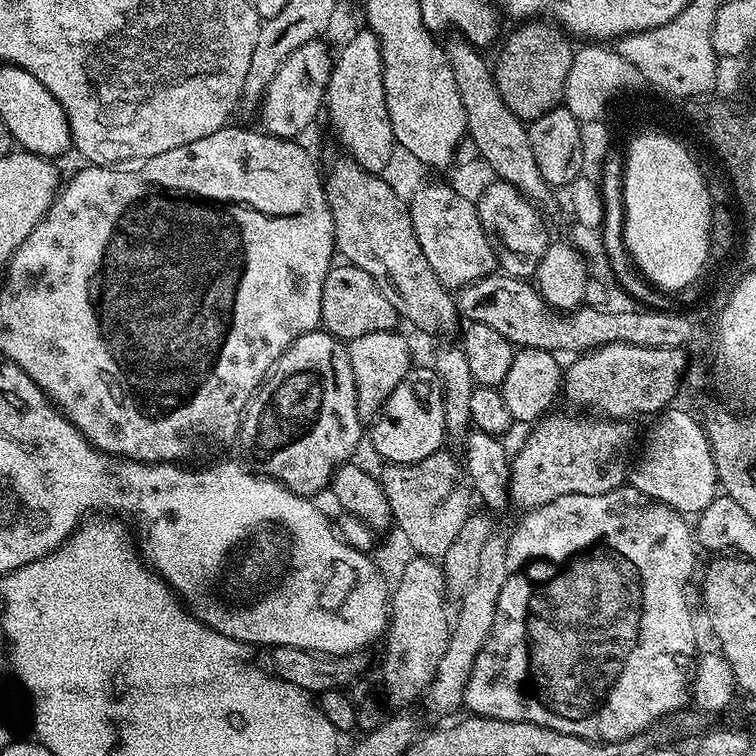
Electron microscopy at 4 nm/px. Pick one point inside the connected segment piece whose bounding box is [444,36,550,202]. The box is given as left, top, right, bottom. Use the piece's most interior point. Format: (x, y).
(502, 138)

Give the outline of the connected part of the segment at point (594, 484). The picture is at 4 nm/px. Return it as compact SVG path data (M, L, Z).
M549 414L539 421L531 429L532 432L524 440L524 445L520 448L520 453L513 455L510 460L510 500L520 507L520 510L531 510L533 508L541 508L544 504L554 502L554 498L562 498L566 494L606 494L615 488L625 487L626 481L629 479L630 462L628 466L628 455L632 452L632 428L628 420L614 420L611 418L596 418L600 420L571 420L568 416L556 416L557 414Z

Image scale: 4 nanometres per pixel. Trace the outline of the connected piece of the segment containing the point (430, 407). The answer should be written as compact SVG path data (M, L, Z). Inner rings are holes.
M430 366L413 367L394 386L394 394L386 398L379 416L371 421L372 448L388 464L413 464L430 458L430 454L445 447L446 429L442 410L442 386L436 372Z

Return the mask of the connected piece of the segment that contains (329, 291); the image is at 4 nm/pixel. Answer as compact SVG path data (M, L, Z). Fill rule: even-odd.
M347 262L337 263L328 269L326 282L322 282L322 310L320 322L323 331L337 340L349 341L362 338L362 334L391 332L397 327L398 317L390 298L378 290L378 282L358 266Z

